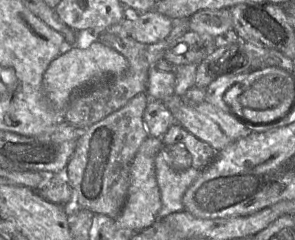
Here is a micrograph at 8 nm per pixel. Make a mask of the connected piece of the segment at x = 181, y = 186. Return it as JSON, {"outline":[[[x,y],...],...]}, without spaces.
{"outline":[[[163,148],[156,154],[155,175],[160,190],[161,208],[157,220],[184,210],[183,195],[197,179],[200,171],[190,167],[184,171],[175,171],[168,164],[167,151]]]}

